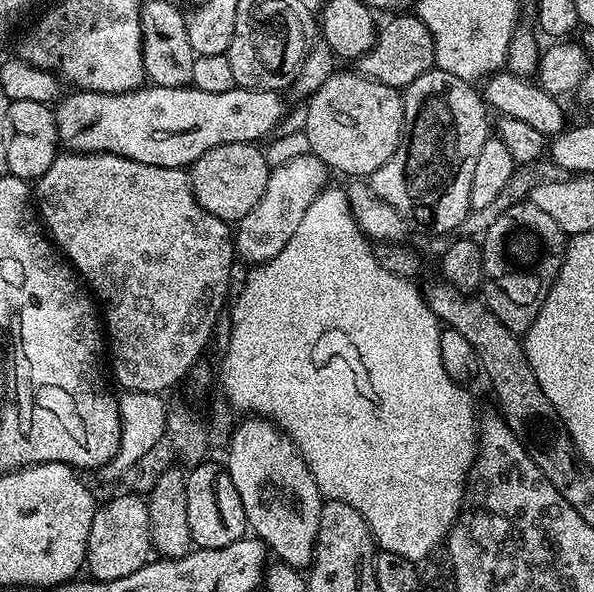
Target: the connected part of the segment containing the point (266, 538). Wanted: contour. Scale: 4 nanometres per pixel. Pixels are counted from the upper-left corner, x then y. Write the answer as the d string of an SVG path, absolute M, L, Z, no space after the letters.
M263 416L244 418L247 419L244 422L242 419L235 426L231 439L225 446L227 452L225 465L233 480L233 488L237 488L237 496L241 496L247 525L253 531L254 537L258 538L278 561L302 571L312 565L315 556L317 528L321 524L321 508L325 499L313 480L313 472L307 467L306 460L301 457L294 442L283 433L282 429Z

